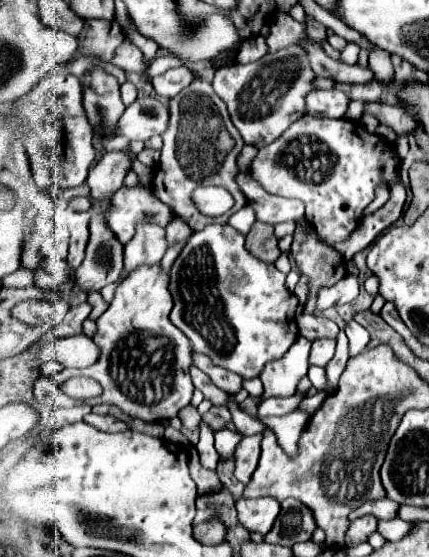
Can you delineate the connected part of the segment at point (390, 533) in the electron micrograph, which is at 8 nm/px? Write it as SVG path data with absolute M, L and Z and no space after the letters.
M379 521L379 533L387 539L387 541L399 541L405 535L409 535L409 531L413 529L413 523L391 523L391 521Z

